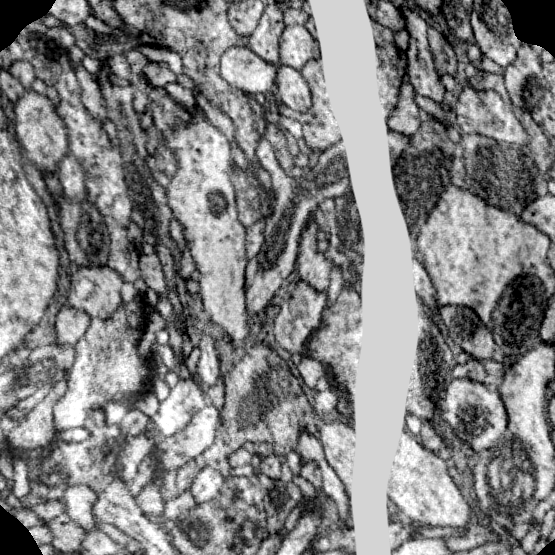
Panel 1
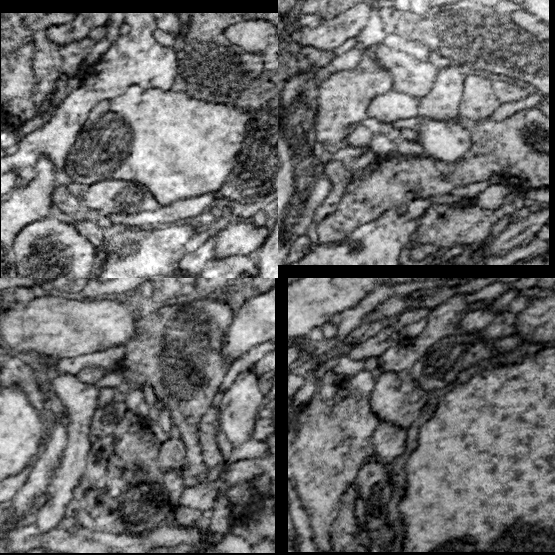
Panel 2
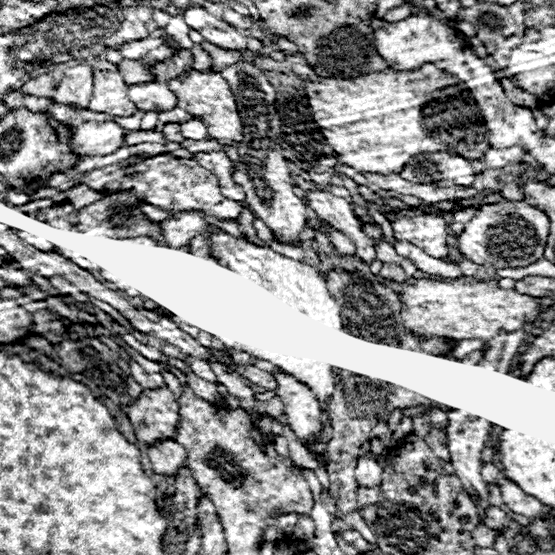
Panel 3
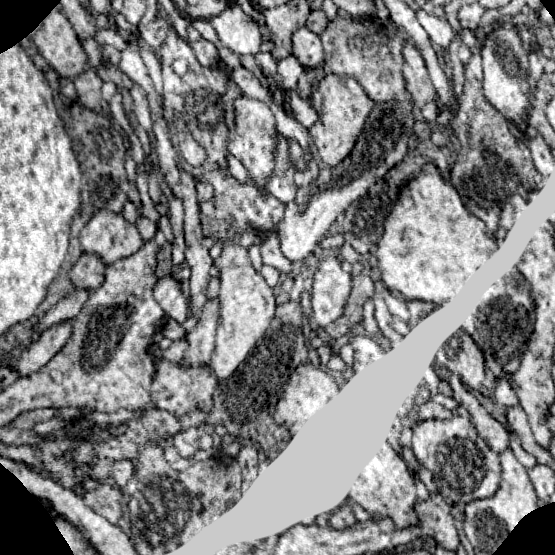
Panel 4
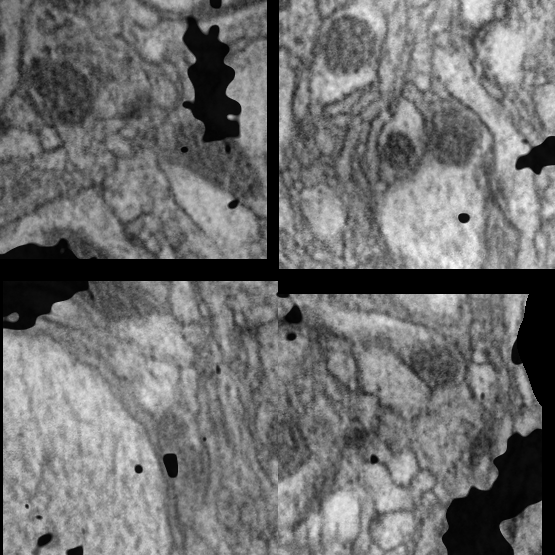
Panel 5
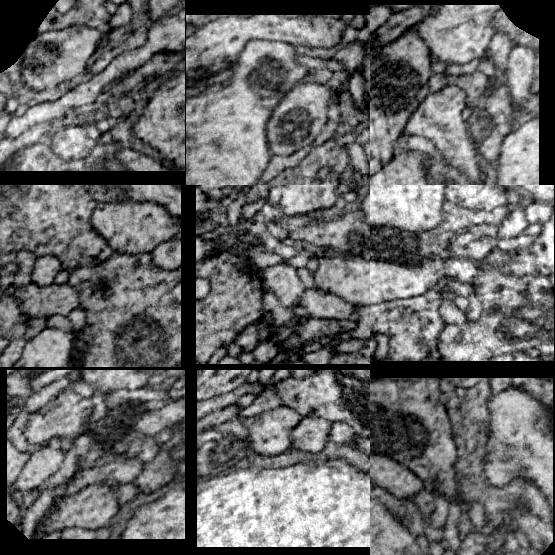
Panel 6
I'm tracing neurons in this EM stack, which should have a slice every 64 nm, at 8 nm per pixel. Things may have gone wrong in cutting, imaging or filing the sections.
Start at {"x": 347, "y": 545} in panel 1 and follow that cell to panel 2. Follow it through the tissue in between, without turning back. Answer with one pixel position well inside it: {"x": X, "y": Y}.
{"x": 11, "y": 369}

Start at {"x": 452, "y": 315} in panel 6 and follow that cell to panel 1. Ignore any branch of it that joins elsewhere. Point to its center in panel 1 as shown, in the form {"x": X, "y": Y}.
{"x": 207, "y": 485}

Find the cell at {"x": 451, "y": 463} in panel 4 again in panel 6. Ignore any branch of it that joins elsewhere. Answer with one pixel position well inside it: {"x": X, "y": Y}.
{"x": 385, "y": 96}

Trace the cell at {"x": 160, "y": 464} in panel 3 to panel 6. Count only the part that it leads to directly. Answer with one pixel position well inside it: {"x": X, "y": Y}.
{"x": 311, "y": 435}

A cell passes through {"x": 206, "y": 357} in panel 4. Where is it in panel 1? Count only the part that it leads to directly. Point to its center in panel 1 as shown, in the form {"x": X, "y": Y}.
{"x": 186, "y": 399}

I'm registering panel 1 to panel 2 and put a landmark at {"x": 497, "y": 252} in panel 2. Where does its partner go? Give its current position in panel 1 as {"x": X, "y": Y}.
{"x": 110, "y": 105}

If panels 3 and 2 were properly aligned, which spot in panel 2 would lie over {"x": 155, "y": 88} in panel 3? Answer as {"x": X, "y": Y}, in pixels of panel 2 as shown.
{"x": 399, "y": 94}

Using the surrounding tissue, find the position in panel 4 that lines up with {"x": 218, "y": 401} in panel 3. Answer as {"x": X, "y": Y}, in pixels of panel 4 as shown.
{"x": 155, "y": 286}

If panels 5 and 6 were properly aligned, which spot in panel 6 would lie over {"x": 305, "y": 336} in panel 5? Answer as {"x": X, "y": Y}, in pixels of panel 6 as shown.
{"x": 228, "y": 264}

